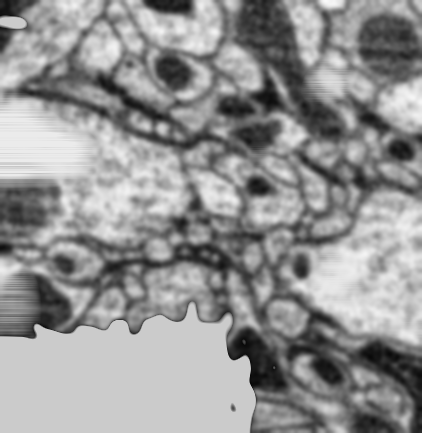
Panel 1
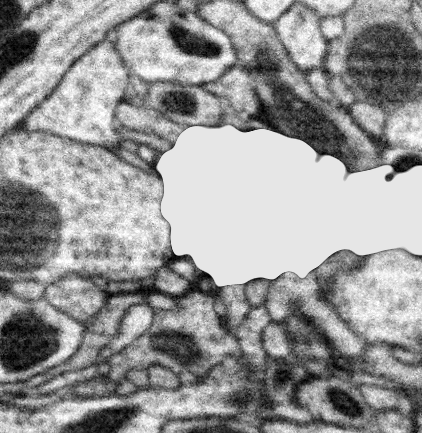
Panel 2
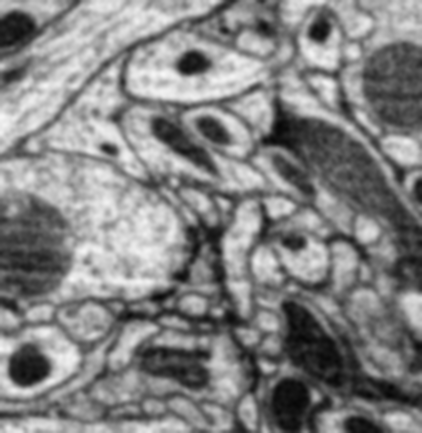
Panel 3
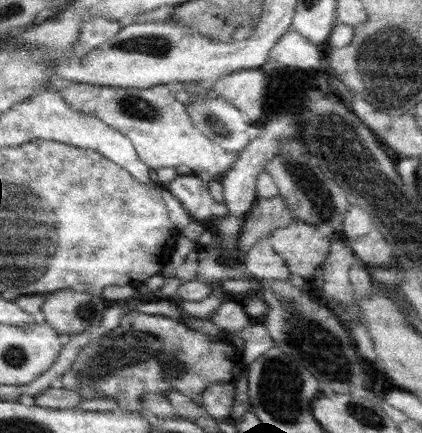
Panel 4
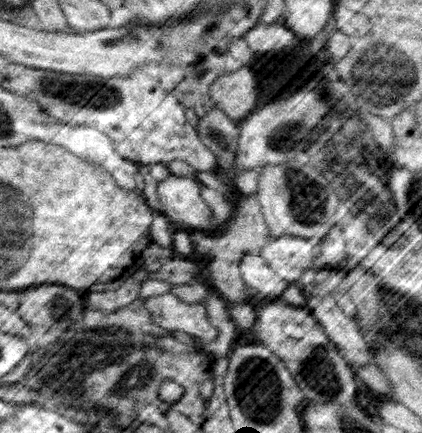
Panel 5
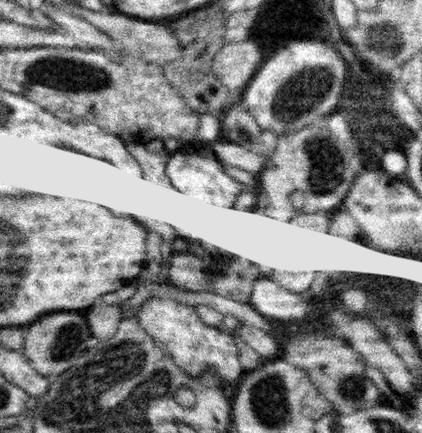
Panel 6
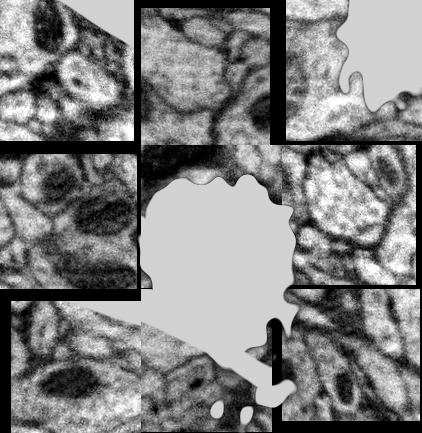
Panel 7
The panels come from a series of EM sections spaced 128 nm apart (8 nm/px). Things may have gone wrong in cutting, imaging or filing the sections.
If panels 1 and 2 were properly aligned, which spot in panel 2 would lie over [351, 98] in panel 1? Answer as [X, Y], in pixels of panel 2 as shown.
[347, 118]

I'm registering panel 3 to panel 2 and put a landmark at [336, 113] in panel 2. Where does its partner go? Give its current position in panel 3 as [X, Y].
[350, 133]

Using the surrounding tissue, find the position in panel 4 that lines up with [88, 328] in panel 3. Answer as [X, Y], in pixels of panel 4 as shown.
[77, 312]

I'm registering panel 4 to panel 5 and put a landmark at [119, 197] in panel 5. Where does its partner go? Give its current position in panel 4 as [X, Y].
[136, 202]

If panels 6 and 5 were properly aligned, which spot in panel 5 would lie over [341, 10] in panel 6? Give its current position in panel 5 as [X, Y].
[346, 48]

